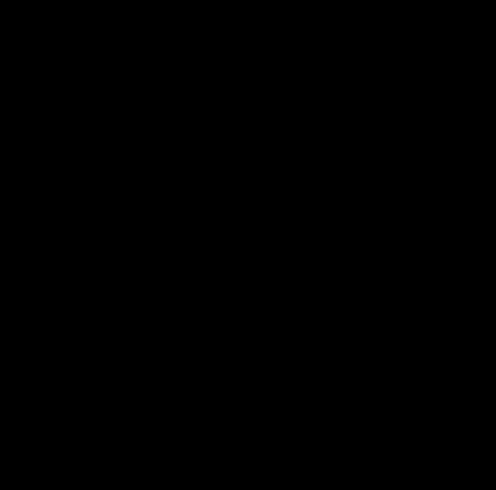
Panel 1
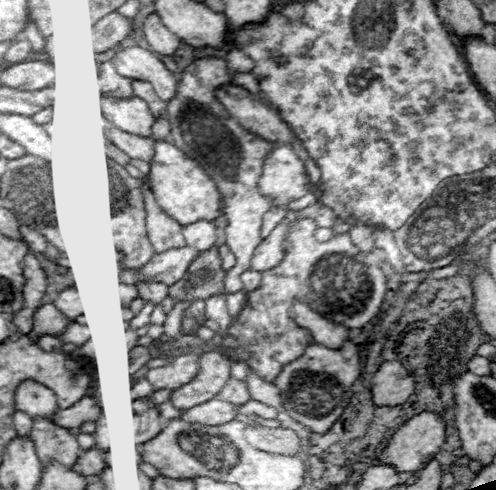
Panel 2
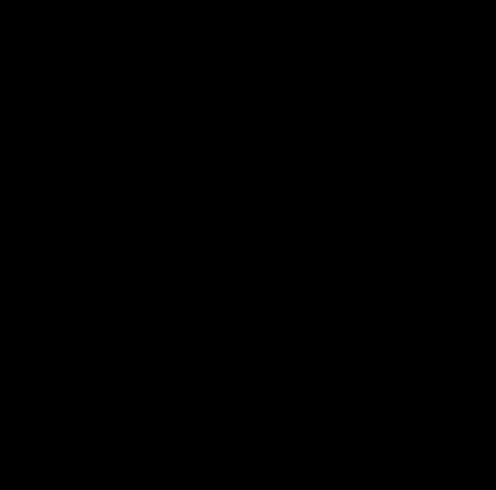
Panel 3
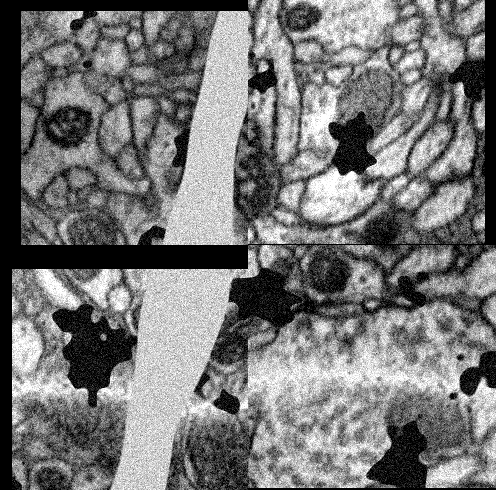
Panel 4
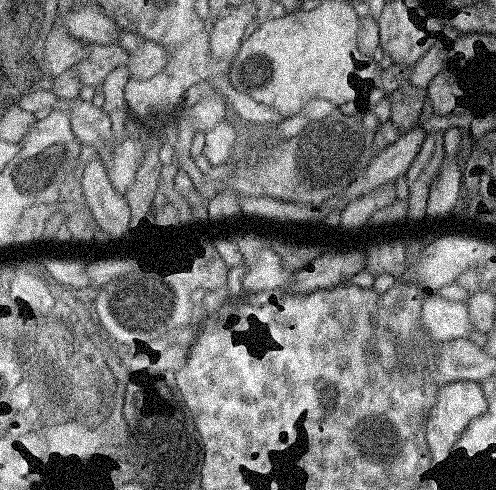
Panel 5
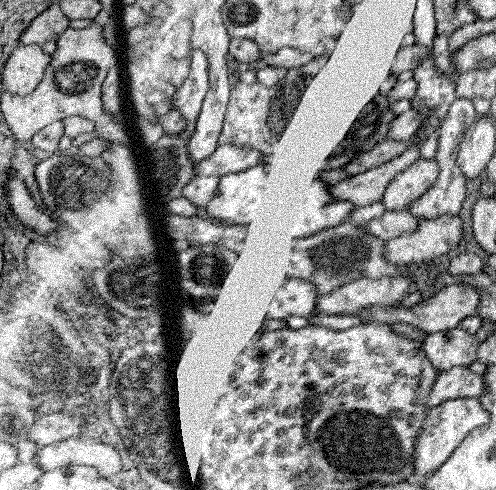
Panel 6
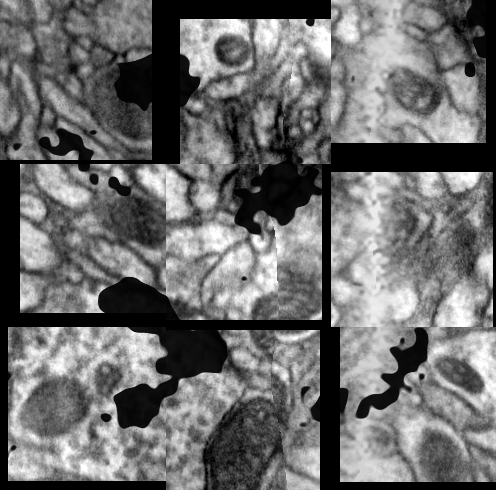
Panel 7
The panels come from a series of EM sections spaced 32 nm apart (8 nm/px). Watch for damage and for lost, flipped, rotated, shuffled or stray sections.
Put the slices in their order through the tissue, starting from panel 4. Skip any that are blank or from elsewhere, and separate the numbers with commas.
4, 6, 7, 2, 5

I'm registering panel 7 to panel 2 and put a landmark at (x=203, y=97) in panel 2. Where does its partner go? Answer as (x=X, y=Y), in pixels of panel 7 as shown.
(x=97, y=228)

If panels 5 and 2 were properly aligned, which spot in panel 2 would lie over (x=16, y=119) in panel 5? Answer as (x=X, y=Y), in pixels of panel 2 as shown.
(x=163, y=489)

